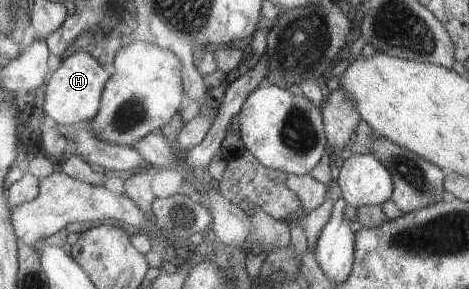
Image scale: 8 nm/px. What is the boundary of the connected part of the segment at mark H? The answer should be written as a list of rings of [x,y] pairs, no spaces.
[[[77,52],[67,57],[60,67],[52,72],[47,82],[42,106],[44,114],[52,117],[58,125],[70,125],[78,121],[90,122],[101,111],[101,99],[110,76],[90,52]]]

